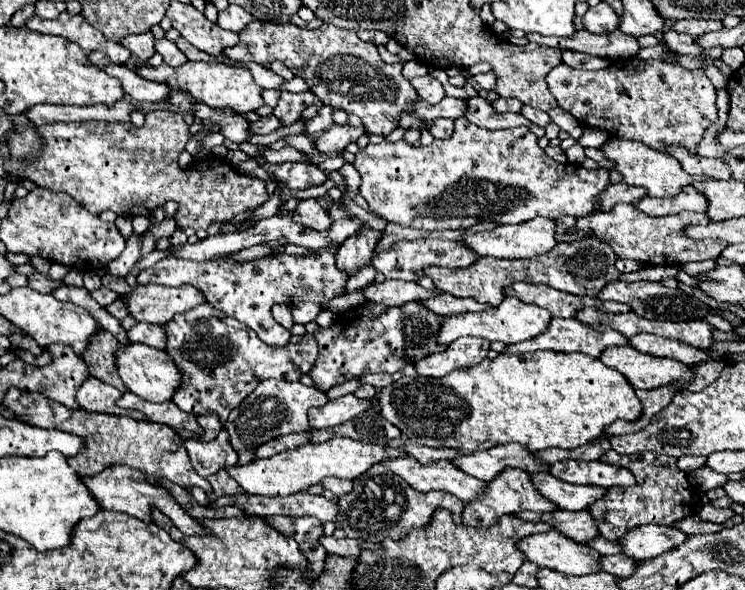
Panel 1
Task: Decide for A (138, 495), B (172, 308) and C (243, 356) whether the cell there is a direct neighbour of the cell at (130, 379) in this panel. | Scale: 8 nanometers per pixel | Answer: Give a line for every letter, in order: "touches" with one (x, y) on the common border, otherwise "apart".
A: apart
B: apart
C: touches (180, 369)

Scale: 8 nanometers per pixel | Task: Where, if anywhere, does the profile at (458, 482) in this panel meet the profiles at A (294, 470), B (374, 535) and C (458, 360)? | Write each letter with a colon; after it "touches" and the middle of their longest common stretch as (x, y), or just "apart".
A: touches (394, 457)
B: touches (417, 489)
C: apart

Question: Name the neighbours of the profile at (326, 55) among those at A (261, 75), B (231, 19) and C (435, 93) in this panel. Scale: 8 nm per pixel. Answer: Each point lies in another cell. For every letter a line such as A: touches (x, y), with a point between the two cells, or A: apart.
A: touches (254, 62)
B: touches (245, 27)
C: touches (415, 89)

